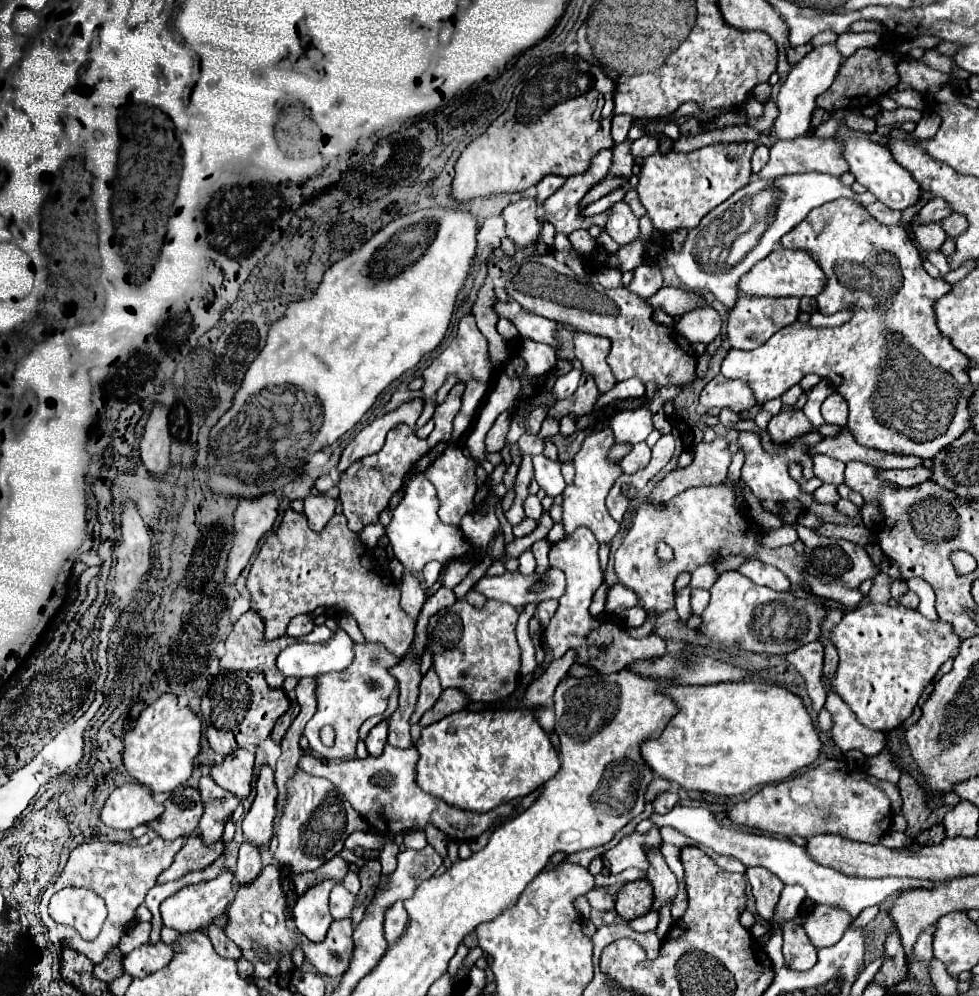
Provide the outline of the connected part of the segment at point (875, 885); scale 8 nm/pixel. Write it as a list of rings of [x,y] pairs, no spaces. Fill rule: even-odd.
[[[676,805],[670,813],[666,815],[658,815],[652,813],[648,817],[650,821],[654,821],[658,827],[670,825],[674,829],[678,829],[680,833],[684,833],[686,837],[704,843],[708,847],[712,847],[716,853],[720,855],[730,855],[740,859],[746,867],[766,867],[768,871],[772,871],[784,885],[802,885],[806,895],[818,903],[818,905],[830,905],[836,909],[844,909],[850,917],[852,923],[854,919],[862,913],[862,909],[866,909],[868,905],[880,905],[886,897],[898,893],[900,891],[908,891],[908,889],[936,889],[942,887],[946,883],[934,883],[934,881],[916,881],[916,879],[896,879],[896,877],[882,877],[882,879],[864,879],[864,877],[854,877],[854,875],[844,875],[832,867],[824,867],[820,863],[816,863],[808,851],[804,847],[798,847],[792,841],[786,839],[774,839],[774,837],[766,837],[766,835],[754,835],[748,831],[740,831],[734,825],[718,825],[716,817],[708,811],[708,809],[686,809]]]

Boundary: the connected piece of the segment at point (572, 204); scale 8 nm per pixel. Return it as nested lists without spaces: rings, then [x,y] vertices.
[[[606,149],[606,151],[600,151],[598,153],[598,157],[594,157],[594,161],[592,161],[592,165],[590,165],[590,169],[588,169],[588,173],[584,173],[584,175],[574,175],[574,177],[568,177],[566,179],[566,183],[552,195],[552,197],[548,197],[544,203],[542,203],[542,209],[544,209],[544,215],[542,215],[542,223],[550,223],[550,225],[554,225],[556,227],[556,231],[558,233],[564,233],[564,235],[570,235],[572,231],[576,231],[576,229],[590,229],[592,225],[598,225],[598,227],[604,227],[606,225],[606,211],[604,213],[600,213],[600,215],[592,215],[592,217],[584,217],[582,215],[582,209],[580,209],[580,201],[582,201],[582,197],[596,185],[596,183],[600,183],[606,175],[608,175],[608,171],[610,171],[610,165],[612,165],[612,151],[610,149]]]

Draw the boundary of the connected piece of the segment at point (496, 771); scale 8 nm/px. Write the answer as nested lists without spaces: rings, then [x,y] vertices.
[[[530,709],[458,711],[422,729],[416,745],[420,761],[416,781],[422,791],[446,803],[486,813],[488,809],[526,797],[560,769],[560,757]]]

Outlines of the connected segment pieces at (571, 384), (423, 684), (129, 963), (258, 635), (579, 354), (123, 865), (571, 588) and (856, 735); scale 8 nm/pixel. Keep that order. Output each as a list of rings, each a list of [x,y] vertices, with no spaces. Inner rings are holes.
[[[572,369],[570,373],[558,377],[556,383],[554,383],[554,393],[556,393],[556,397],[558,397],[558,399],[570,397],[570,395],[576,391],[578,383],[580,383],[580,375],[582,375],[580,369]]]
[[[430,669],[430,671],[422,677],[418,689],[420,689],[420,693],[418,693],[416,709],[414,709],[412,717],[410,717],[410,725],[418,723],[420,717],[422,717],[422,715],[436,703],[436,699],[438,699],[440,693],[442,693],[442,687],[438,685],[438,675],[434,673],[434,669]]]
[[[144,943],[124,957],[124,971],[132,977],[150,975],[170,963],[174,957],[174,943]]]
[[[248,611],[248,613],[244,613],[234,623],[234,629],[232,629],[232,633],[226,639],[226,653],[220,659],[220,665],[224,669],[232,669],[232,671],[258,669],[258,671],[262,671],[266,675],[268,685],[274,687],[274,689],[278,689],[278,687],[282,687],[284,675],[276,667],[276,657],[280,655],[282,649],[285,649],[289,645],[287,637],[288,635],[284,635],[284,637],[278,637],[272,639],[272,641],[264,639],[264,621],[262,621],[262,617],[256,611]]]
[[[576,331],[574,351],[576,351],[576,359],[582,363],[584,373],[590,373],[594,377],[600,393],[606,393],[616,385],[614,375],[606,365],[606,353],[610,351],[610,341],[606,337]]]
[[[162,837],[152,839],[148,845],[126,845],[126,843],[108,843],[108,841],[90,841],[78,845],[60,873],[60,877],[44,889],[44,893],[56,893],[64,887],[88,887],[98,893],[108,907],[108,917],[102,925],[100,935],[94,941],[74,941],[74,949],[86,957],[98,957],[98,953],[108,953],[114,945],[118,945],[122,933],[128,923],[136,917],[136,907],[144,901],[150,887],[156,885],[156,879],[162,871],[170,867],[174,855],[184,845],[184,839],[166,841]]]
[[[582,527],[576,529],[568,539],[558,541],[550,549],[550,565],[558,567],[566,573],[566,593],[560,597],[560,605],[556,609],[556,615],[550,619],[548,627],[544,629],[544,647],[552,653],[552,659],[560,659],[566,651],[576,653],[576,663],[596,671],[596,673],[612,673],[620,671],[636,661],[650,661],[656,657],[666,655],[666,643],[656,633],[650,633],[642,639],[632,639],[626,631],[626,627],[616,627],[616,617],[610,617],[608,613],[600,613],[592,617],[588,613],[588,605],[592,601],[594,591],[604,581],[604,575],[600,571],[598,563],[598,541],[594,541],[594,535],[590,529]],[[604,623],[612,623],[614,631],[604,631]]]
[[[828,693],[826,697],[826,709],[832,713],[832,739],[836,745],[846,751],[860,751],[866,757],[874,757],[884,747],[884,733],[870,731],[864,725],[858,723],[854,713],[850,713],[850,707],[836,695]]]

